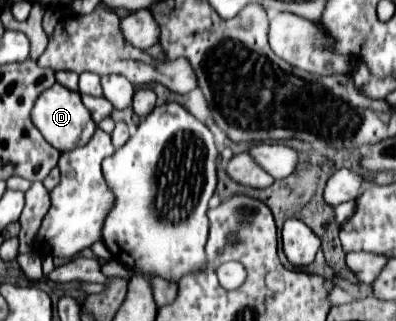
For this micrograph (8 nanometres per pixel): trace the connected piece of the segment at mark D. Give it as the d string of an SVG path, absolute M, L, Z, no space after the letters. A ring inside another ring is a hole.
M53 84L49 90L45 90L37 98L31 118L33 118L33 124L41 130L43 138L59 152L69 152L73 148L85 146L97 128L93 118L89 116L89 110L83 106L79 92L71 92L67 88L61 88L61 84Z

